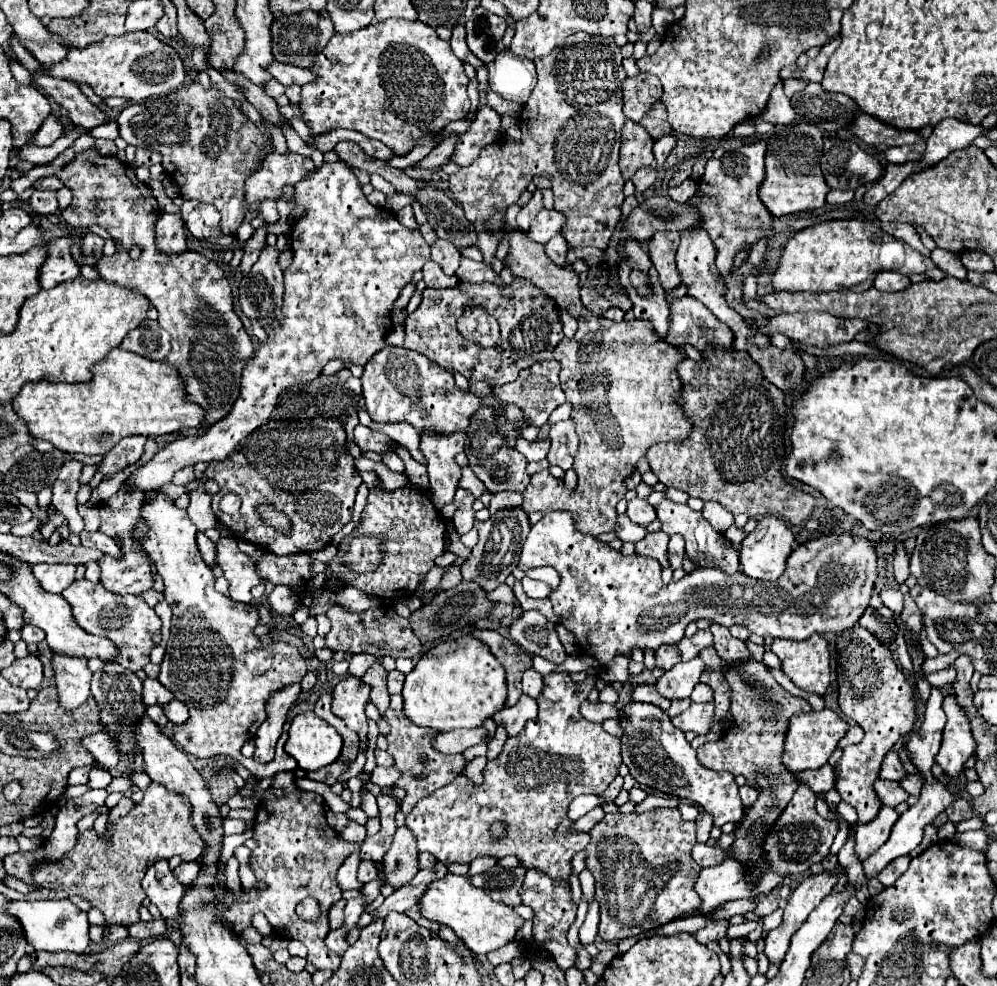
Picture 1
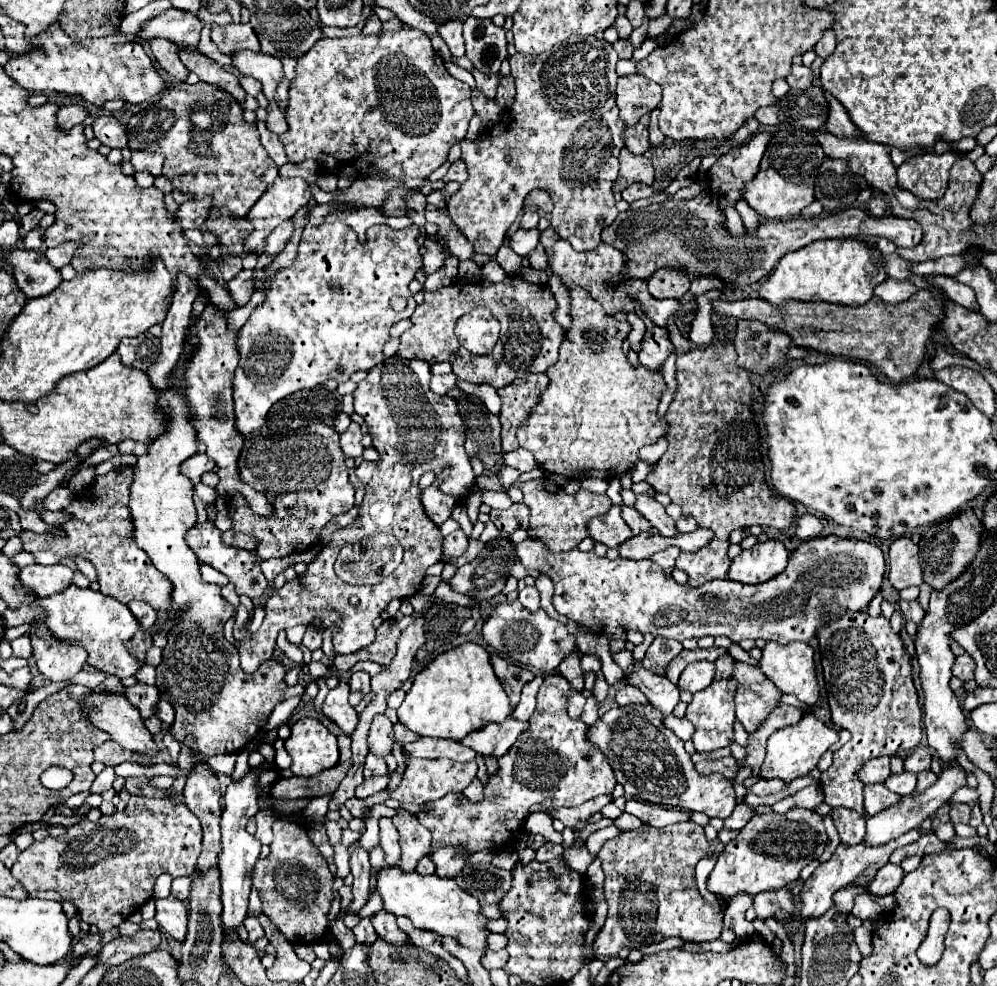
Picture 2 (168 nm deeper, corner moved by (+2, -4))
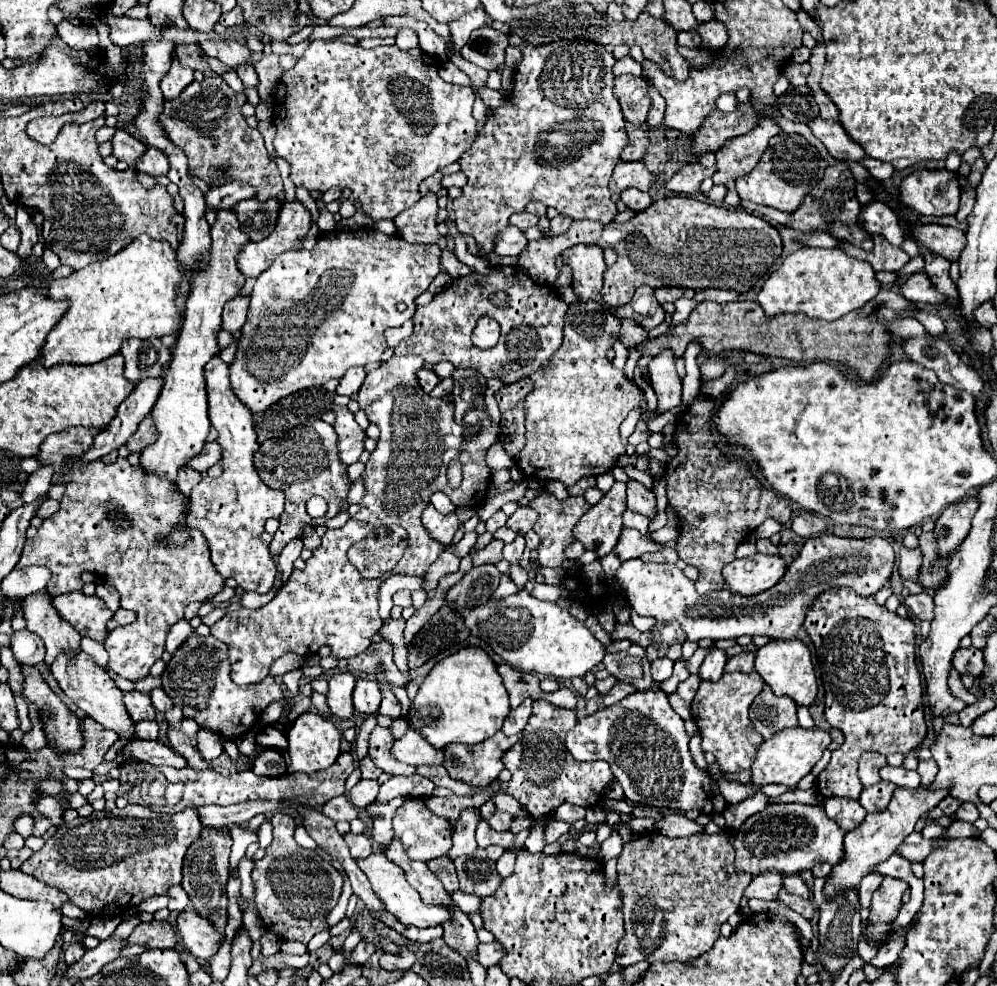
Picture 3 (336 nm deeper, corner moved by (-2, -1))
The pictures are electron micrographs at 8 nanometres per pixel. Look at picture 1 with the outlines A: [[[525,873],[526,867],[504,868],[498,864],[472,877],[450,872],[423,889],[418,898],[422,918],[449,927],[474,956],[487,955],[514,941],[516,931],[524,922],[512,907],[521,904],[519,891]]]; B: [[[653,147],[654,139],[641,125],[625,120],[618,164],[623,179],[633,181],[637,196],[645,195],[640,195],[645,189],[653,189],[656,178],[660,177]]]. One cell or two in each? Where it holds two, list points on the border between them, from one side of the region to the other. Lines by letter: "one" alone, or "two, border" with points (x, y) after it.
A: two, border (468, 877), (472, 884), (481, 888), (494, 901), (504, 902), (511, 908)
B: two, border (658, 170), (649, 166), (643, 166), (630, 179)

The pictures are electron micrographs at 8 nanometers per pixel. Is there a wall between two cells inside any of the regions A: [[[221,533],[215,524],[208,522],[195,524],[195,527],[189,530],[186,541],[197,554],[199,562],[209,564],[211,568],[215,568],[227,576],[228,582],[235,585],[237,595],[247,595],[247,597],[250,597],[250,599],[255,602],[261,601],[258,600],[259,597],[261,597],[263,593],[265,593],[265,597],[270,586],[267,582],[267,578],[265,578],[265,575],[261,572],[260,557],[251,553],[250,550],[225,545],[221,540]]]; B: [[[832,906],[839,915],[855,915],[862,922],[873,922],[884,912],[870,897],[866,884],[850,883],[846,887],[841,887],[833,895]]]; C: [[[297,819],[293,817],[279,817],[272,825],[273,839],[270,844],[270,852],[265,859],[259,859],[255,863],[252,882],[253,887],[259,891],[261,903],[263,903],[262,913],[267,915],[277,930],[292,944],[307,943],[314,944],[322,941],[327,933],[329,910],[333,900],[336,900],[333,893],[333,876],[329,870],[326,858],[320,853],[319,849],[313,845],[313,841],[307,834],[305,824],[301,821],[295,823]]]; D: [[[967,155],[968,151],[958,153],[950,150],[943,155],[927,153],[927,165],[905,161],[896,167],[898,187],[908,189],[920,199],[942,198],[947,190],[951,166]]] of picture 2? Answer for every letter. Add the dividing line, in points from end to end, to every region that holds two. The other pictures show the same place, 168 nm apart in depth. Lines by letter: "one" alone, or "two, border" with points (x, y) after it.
A: one
B: two, border (867, 892), (864, 891), (854, 899), (854, 904), (850, 910), (851, 913)
C: one
D: one

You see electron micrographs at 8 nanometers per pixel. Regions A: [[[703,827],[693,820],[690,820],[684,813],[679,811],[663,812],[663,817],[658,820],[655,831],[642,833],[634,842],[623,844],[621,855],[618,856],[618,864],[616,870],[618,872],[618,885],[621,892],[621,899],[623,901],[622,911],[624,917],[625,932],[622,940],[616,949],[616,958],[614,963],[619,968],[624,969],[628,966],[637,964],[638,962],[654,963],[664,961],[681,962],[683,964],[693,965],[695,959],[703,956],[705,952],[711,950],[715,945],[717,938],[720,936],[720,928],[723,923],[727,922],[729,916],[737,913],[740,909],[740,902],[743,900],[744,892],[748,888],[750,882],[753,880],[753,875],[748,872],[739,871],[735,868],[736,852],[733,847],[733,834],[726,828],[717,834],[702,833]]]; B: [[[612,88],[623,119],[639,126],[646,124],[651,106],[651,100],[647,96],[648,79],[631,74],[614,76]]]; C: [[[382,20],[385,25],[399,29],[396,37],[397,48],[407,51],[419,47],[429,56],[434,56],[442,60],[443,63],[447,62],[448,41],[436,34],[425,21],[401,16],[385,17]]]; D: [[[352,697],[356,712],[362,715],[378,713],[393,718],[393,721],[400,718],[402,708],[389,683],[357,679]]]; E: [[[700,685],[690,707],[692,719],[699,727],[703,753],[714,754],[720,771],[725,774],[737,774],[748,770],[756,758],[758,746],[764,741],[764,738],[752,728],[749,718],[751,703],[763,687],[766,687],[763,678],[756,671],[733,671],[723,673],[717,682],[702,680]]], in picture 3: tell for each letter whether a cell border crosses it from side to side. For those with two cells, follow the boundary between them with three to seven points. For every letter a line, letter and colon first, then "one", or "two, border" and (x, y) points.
A: two, border (655, 831), (669, 837), (701, 833)
B: one
C: two, border (399, 29), (403, 27), (410, 28), (416, 34), (418, 46)
D: two, border (379, 682), (378, 689), (381, 698), (379, 700), (378, 712)
E: one

